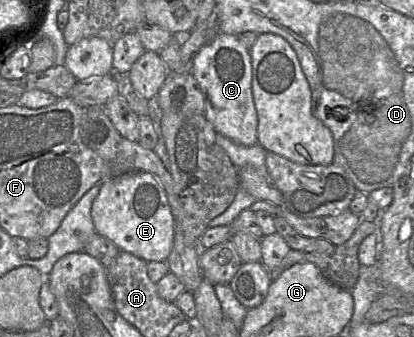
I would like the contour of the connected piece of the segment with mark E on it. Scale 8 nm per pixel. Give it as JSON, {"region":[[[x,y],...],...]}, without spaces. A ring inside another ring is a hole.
{"region":[[[135,172],[101,183],[91,207],[95,230],[126,251],[148,262],[167,261],[174,239],[174,218],[167,195],[159,181],[148,172]]]}

